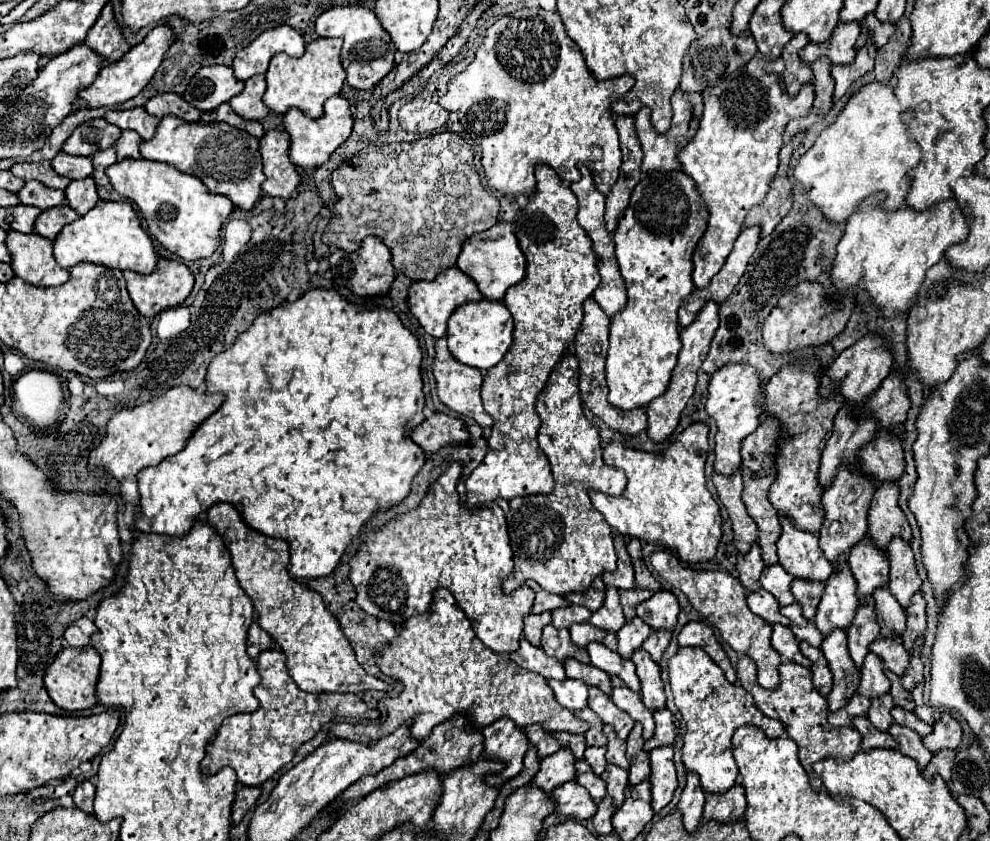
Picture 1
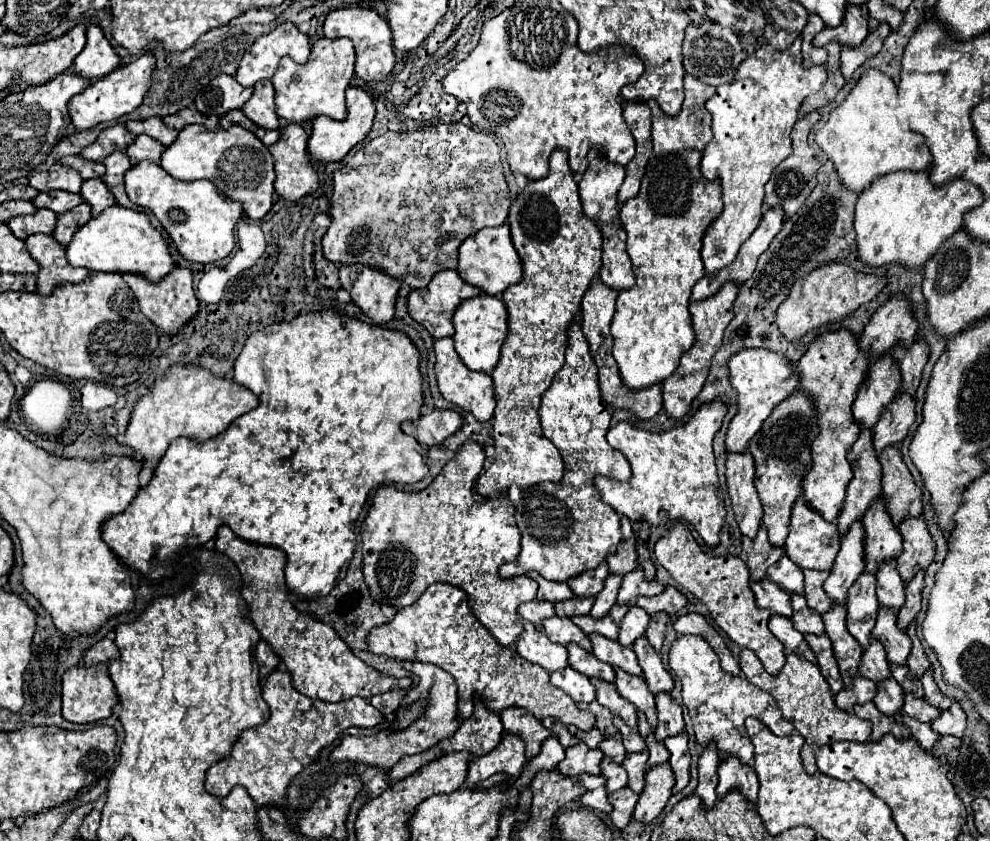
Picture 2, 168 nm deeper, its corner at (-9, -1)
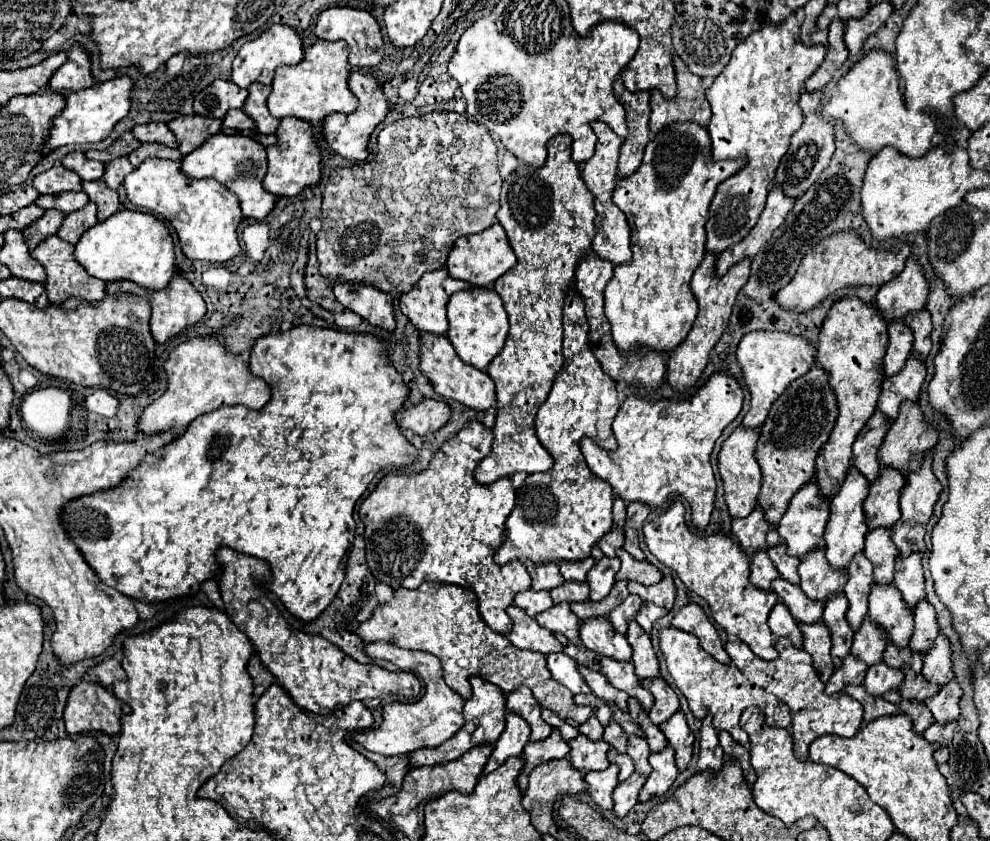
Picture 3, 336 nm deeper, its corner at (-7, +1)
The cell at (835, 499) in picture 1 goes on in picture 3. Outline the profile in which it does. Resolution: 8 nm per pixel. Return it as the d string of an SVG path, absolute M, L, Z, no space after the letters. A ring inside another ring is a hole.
M875 411L871 419L865 423L865 427L859 431L855 443L853 443L853 467L869 481L877 481L879 477L879 461L877 461L877 449L889 429L891 421L885 419L883 413Z

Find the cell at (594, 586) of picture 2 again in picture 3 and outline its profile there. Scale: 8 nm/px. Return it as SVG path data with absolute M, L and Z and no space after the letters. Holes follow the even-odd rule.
M587 557L585 561L573 561L573 563L561 563L561 575L567 581L577 581L583 583L587 579L587 573L591 571L591 567L597 563L597 557Z

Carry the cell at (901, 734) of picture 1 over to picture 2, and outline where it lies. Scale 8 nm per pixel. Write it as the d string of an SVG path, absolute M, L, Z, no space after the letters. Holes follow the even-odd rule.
M897 713L897 717L903 717L903 723L909 727L911 735L919 741L919 745L925 749L925 751L931 751L935 741L939 739L939 735L931 729L931 723L921 723L913 717L909 717L907 713Z

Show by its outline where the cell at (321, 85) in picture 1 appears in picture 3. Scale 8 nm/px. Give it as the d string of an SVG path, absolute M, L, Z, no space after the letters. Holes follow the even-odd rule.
M317 39L305 49L305 59L297 65L279 65L273 77L273 91L267 99L267 107L275 119L297 117L303 121L321 121L329 113L353 113L357 109L357 99L347 87L349 77L349 45L345 41L325 41Z

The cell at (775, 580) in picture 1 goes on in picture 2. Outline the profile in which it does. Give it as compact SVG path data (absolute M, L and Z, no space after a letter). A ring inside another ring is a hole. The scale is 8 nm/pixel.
M783 555L777 563L773 563L767 569L767 577L773 583L781 585L785 591L803 595L803 571L795 563L791 563L791 559L787 559L787 555Z

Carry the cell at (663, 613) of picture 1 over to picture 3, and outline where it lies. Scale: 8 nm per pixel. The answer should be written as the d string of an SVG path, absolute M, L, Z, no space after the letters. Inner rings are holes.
M667 575L663 577L657 585L651 585L651 587L645 587L641 583L635 583L635 581L629 581L629 593L633 595L639 595L643 601L651 601L655 605L661 605L665 609L671 609L673 603L675 603L675 595L677 595L677 589L673 585L673 579Z

